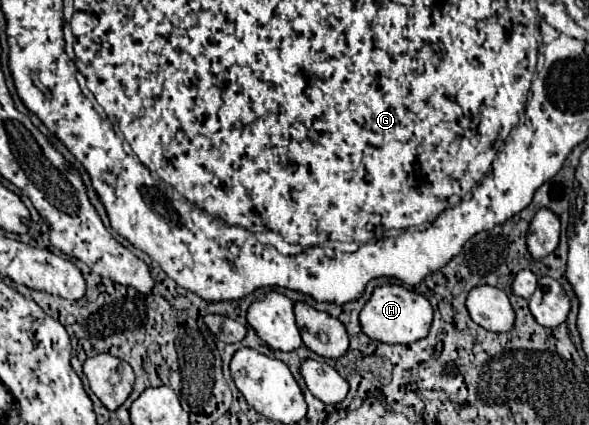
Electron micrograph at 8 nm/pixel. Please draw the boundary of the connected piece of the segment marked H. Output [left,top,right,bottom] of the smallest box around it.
[359,285,433,343]

